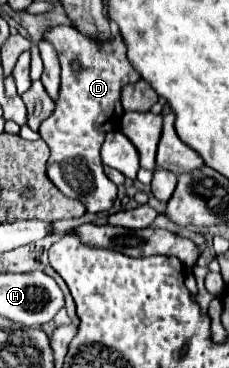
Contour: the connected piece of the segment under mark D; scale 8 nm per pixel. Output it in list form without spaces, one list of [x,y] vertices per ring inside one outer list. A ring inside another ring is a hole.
[[[54,26],[46,32],[46,38],[54,44],[62,66],[62,90],[56,100],[56,108],[52,116],[41,123],[38,131],[50,146],[48,178],[62,194],[80,200],[88,212],[104,212],[112,208],[116,200],[116,186],[104,176],[100,146],[106,132],[118,130],[124,114],[120,104],[122,88],[138,82],[140,74],[130,66],[126,46],[120,46],[114,40],[104,46],[96,46],[70,26]],[[76,62],[80,64],[78,72],[74,70]]]

